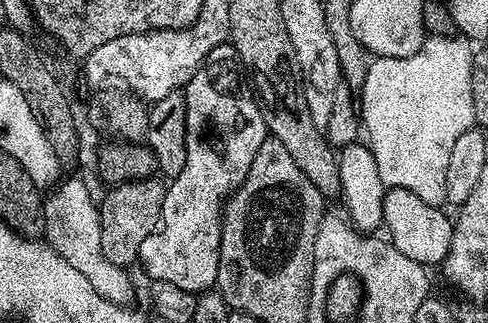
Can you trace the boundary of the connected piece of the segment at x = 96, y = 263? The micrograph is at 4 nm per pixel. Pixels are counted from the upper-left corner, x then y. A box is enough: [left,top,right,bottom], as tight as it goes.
[45,179,134,305]

